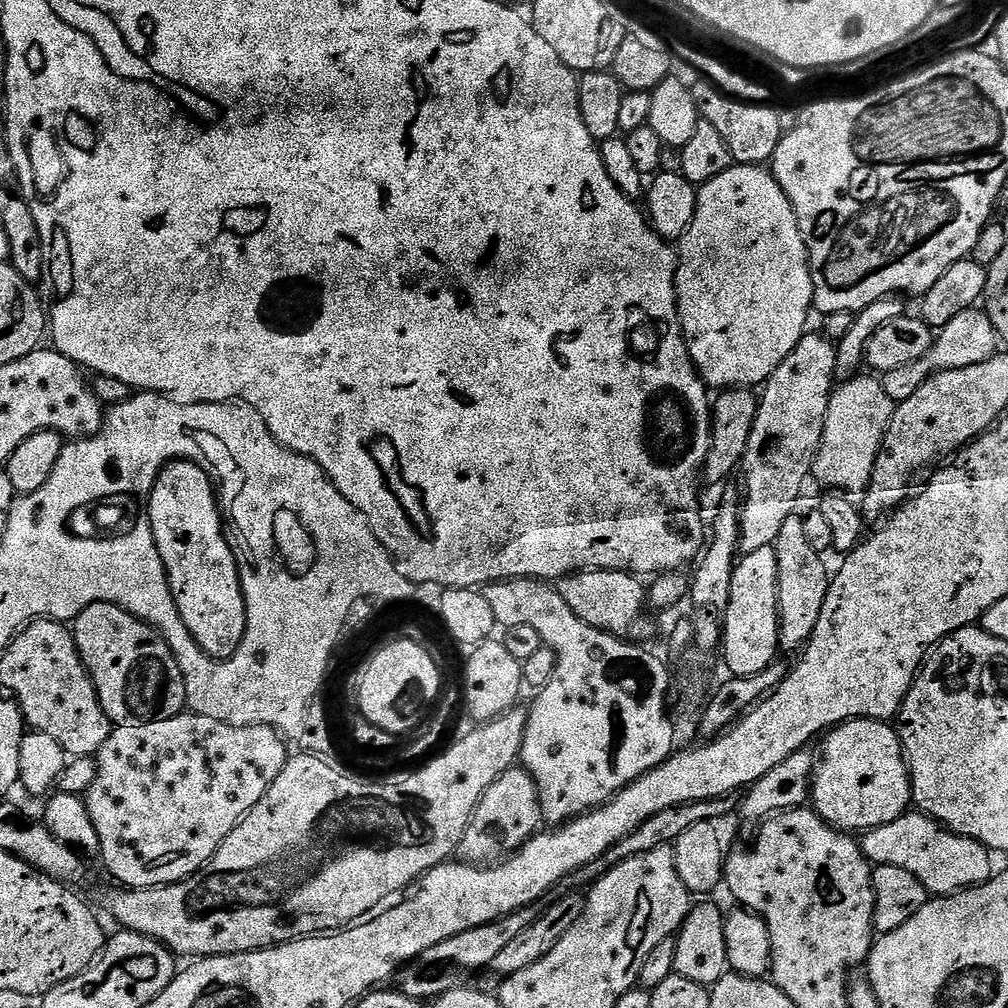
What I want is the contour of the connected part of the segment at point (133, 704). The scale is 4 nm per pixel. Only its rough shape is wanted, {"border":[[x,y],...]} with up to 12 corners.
{"border":[[118,604],[74,635],[109,720],[185,711],[176,655]]}

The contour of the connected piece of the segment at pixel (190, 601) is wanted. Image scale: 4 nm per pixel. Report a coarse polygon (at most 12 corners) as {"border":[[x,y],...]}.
{"border":[[163,465],[148,502],[180,617],[228,659],[247,626],[211,475]]}

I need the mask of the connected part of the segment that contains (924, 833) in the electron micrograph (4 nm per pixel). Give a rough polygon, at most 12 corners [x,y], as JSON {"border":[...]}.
{"border":[[912,810],[862,836],[933,897],[994,875],[984,845]]}

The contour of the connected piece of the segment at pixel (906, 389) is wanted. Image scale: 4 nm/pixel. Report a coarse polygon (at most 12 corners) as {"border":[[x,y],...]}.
{"border":[[968,308],[939,329],[922,359],[883,373],[894,402],[947,368],[996,355],[987,312]]}

